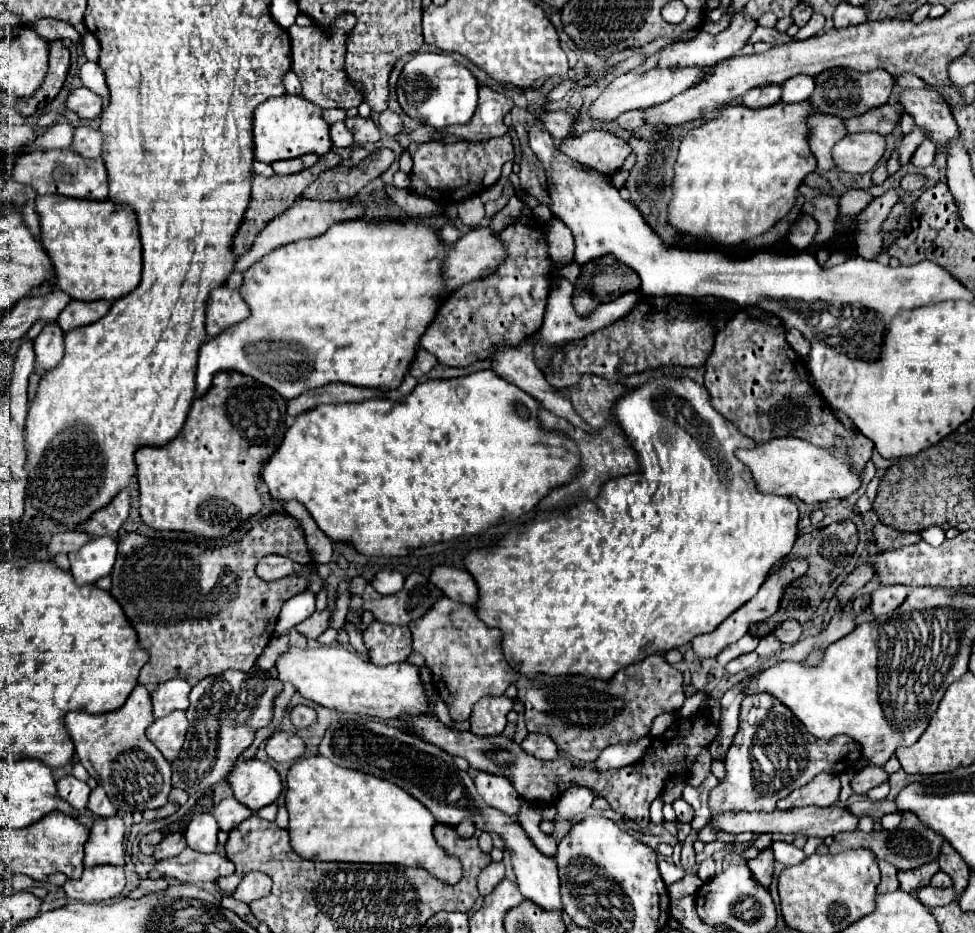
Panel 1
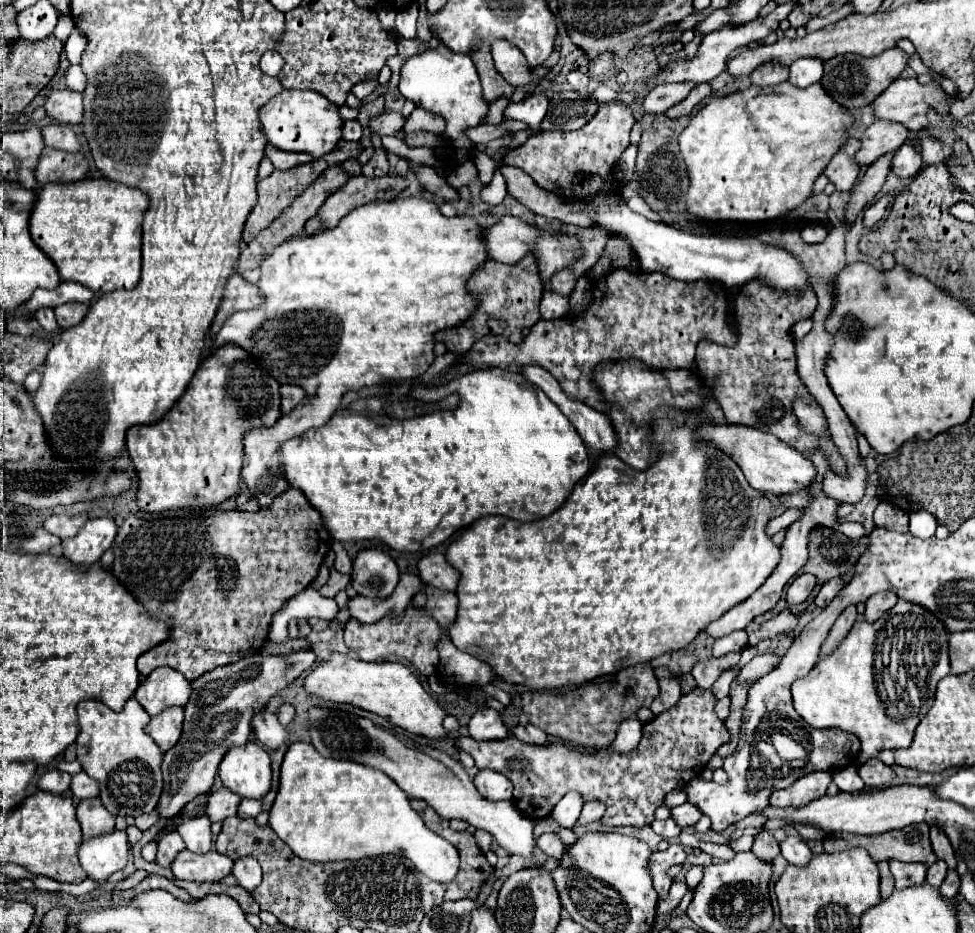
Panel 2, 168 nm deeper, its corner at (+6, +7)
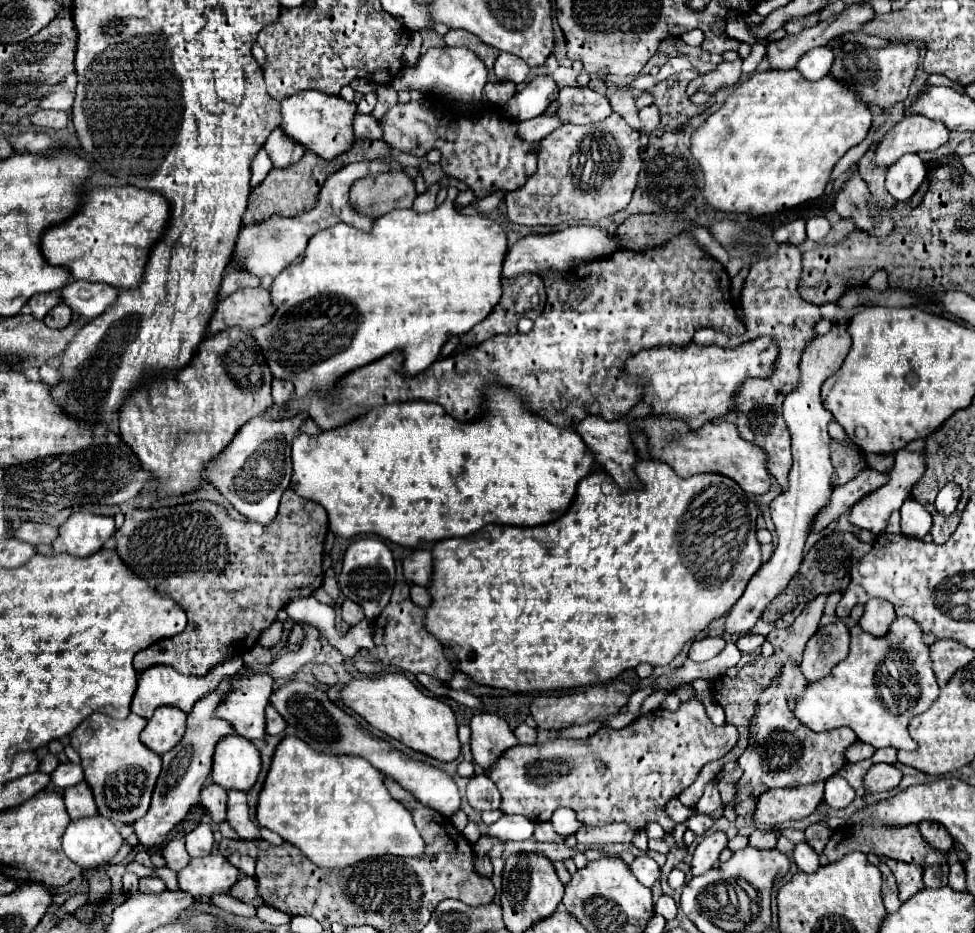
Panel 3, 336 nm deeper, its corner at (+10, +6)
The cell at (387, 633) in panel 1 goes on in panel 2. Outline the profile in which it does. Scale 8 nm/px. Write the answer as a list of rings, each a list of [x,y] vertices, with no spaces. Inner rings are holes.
[[[406,607],[404,613],[388,613],[380,621],[366,625],[356,619],[348,619],[344,623],[344,641],[350,651],[358,655],[360,661],[382,661],[384,657],[396,655],[406,659],[418,673],[429,677],[436,672],[438,665],[437,645],[442,639],[440,625],[422,609]]]

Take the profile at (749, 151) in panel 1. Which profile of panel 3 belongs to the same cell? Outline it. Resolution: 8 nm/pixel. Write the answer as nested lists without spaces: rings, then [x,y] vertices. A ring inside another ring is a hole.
[[[794,68],[754,72],[750,80],[736,86],[734,94],[692,134],[690,152],[704,174],[704,200],[716,210],[742,212],[748,216],[776,214],[816,200],[822,196],[834,164],[848,148],[866,138],[870,124],[872,114],[868,106],[832,76],[808,82]]]

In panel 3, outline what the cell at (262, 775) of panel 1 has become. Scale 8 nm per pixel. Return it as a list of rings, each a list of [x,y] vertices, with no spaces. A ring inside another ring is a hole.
[[[230,734],[218,742],[212,766],[212,778],[218,786],[224,790],[250,792],[260,776],[260,770],[260,752],[250,740]]]

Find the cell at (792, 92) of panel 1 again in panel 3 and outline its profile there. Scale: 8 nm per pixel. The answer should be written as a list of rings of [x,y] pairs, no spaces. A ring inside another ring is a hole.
[[[822,46],[822,48],[814,48],[814,50],[808,50],[796,64],[796,70],[800,70],[800,74],[814,82],[814,80],[820,80],[828,74],[830,66],[832,66],[832,60],[834,60],[834,54],[832,54],[832,48],[828,46]]]

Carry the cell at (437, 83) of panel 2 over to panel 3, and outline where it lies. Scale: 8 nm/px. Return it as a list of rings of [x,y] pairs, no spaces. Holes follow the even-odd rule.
[[[430,48],[426,54],[420,56],[416,66],[404,66],[398,76],[394,78],[392,86],[396,92],[400,90],[420,90],[424,96],[442,96],[446,100],[452,100],[460,106],[462,114],[472,114],[476,108],[482,106],[482,90],[486,78],[486,66],[482,60],[470,52],[468,48]]]

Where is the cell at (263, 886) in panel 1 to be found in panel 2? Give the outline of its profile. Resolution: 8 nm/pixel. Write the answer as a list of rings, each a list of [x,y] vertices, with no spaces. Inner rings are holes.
[[[240,857],[236,863],[234,863],[234,877],[238,879],[238,885],[242,885],[244,889],[252,891],[260,885],[262,881],[262,871],[260,871],[260,865],[254,857]]]

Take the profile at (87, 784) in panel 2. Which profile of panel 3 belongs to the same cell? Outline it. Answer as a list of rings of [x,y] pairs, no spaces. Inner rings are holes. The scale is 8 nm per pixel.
[[[72,762],[60,764],[60,766],[50,774],[50,778],[52,778],[52,784],[54,784],[56,788],[62,788],[62,790],[66,790],[66,788],[70,788],[70,786],[76,786],[78,782],[84,782],[82,768],[80,768],[78,764],[72,764]]]

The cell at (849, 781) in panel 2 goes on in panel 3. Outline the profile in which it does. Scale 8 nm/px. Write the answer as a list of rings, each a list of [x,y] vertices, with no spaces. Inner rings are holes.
[[[832,776],[826,780],[824,802],[832,808],[844,808],[856,798],[856,790],[842,776]]]

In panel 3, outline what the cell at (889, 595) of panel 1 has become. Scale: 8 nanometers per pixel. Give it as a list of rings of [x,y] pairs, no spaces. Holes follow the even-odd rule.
[[[872,598],[870,602],[866,602],[864,614],[858,624],[862,626],[864,632],[868,632],[872,636],[884,636],[894,618],[896,618],[896,614],[894,614],[894,608],[890,606],[890,602],[882,600],[882,598]]]

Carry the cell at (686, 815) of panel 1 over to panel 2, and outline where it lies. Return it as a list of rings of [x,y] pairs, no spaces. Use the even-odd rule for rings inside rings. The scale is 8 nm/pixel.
[[[684,803],[684,805],[678,805],[672,809],[672,819],[680,827],[694,827],[700,821],[700,817],[702,817],[702,813],[690,803]]]

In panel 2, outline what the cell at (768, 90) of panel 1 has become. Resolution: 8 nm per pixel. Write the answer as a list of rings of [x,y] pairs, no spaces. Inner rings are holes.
[[[768,61],[768,63],[754,69],[752,83],[758,87],[774,87],[778,83],[784,83],[788,79],[788,73],[790,73],[788,67],[784,67],[782,63]]]

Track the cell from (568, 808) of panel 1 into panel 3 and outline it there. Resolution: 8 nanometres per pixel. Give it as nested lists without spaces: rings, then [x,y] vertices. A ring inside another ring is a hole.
[[[558,808],[554,814],[552,814],[552,826],[554,826],[554,832],[560,834],[560,836],[568,836],[568,834],[576,834],[582,824],[576,820],[576,814],[574,810],[570,808]]]

